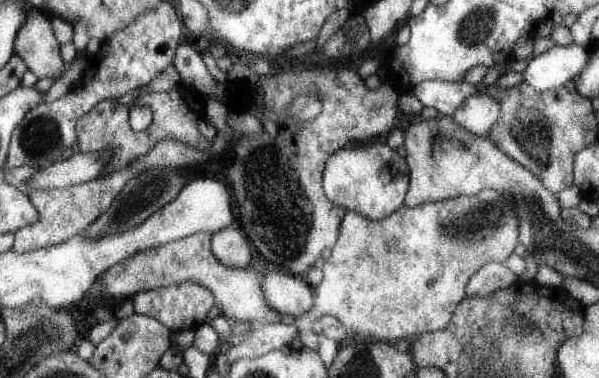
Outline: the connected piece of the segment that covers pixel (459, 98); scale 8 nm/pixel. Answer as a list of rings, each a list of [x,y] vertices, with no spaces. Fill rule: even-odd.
[[[424,80],[412,87],[413,94],[439,115],[451,116],[479,87],[466,82]]]

